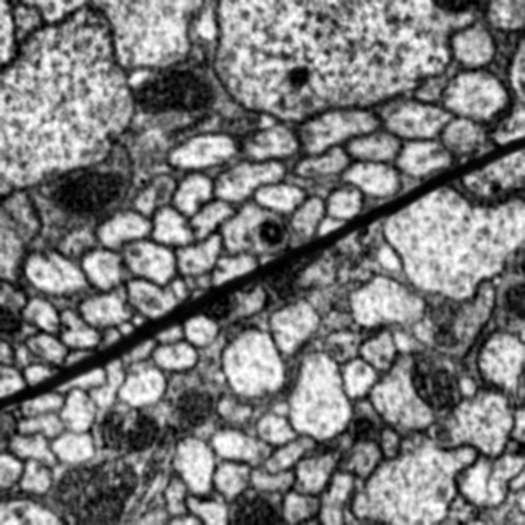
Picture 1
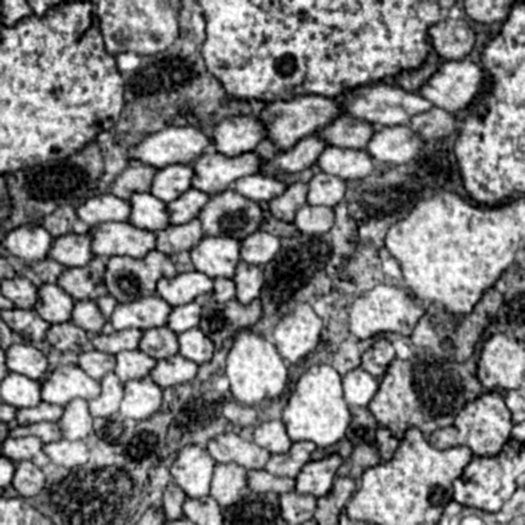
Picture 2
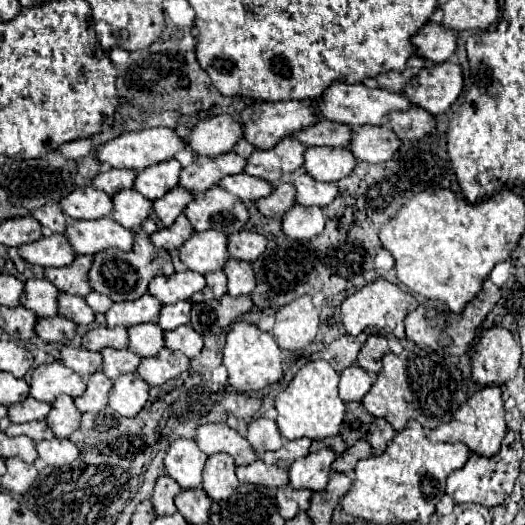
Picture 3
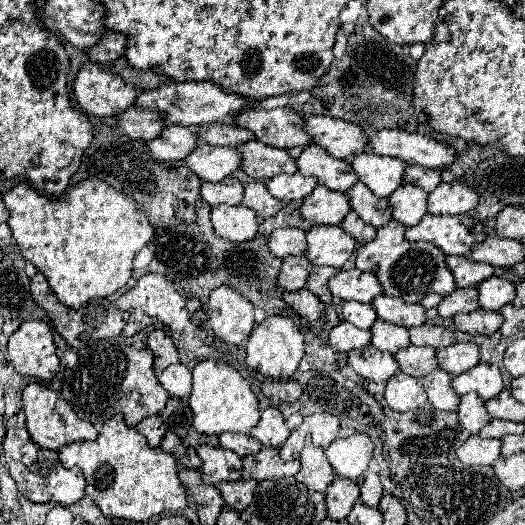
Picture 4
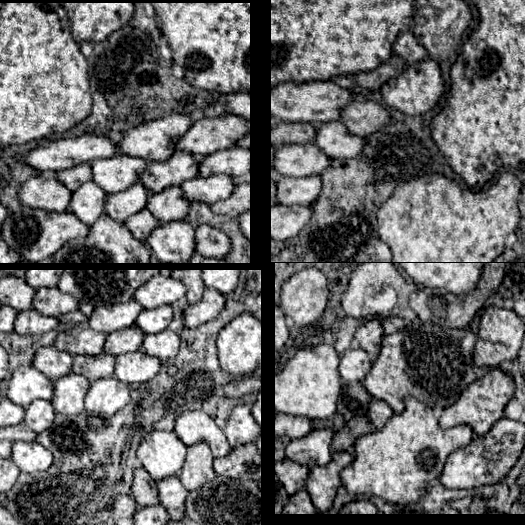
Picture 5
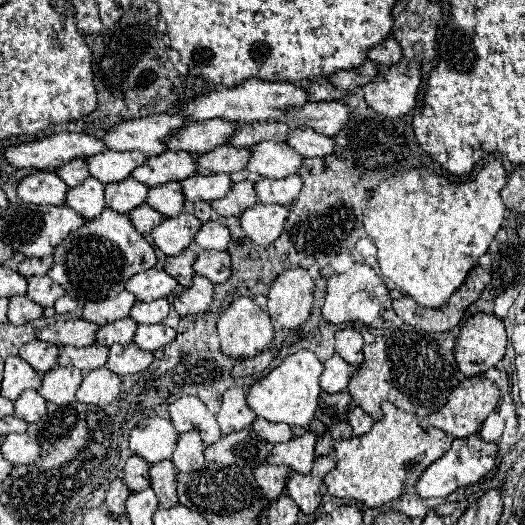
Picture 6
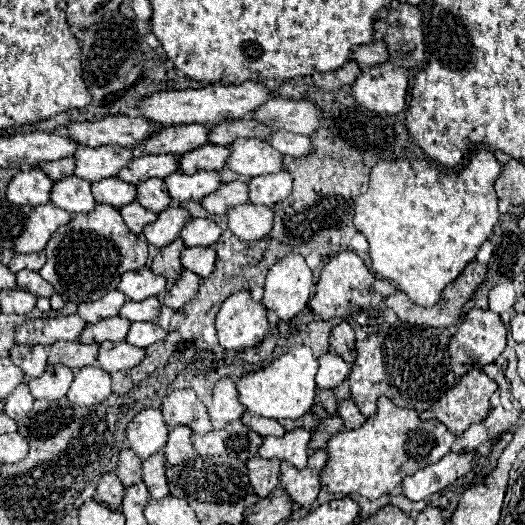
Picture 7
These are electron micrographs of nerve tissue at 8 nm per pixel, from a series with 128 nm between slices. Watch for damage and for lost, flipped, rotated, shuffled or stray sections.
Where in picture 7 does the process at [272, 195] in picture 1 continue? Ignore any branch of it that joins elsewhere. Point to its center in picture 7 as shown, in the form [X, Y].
[182, 187]

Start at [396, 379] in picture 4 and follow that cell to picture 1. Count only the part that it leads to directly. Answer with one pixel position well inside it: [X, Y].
[145, 384]

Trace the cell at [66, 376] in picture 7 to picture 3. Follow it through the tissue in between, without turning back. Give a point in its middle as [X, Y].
[98, 390]

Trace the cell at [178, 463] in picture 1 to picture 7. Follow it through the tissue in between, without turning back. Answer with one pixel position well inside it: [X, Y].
[147, 434]

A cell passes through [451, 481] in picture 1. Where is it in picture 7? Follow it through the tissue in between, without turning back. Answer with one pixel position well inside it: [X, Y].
[369, 462]

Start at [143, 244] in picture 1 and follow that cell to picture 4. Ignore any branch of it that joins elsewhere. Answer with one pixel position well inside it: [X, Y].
[454, 235]

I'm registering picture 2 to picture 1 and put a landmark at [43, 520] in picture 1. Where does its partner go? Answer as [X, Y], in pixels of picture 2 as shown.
[45, 524]

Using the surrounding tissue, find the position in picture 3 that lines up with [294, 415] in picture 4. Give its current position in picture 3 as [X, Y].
[230, 415]

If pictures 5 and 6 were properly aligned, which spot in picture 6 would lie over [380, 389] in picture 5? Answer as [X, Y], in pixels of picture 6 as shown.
[368, 400]

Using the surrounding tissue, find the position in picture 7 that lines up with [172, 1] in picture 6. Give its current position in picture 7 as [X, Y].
[172, 1]

